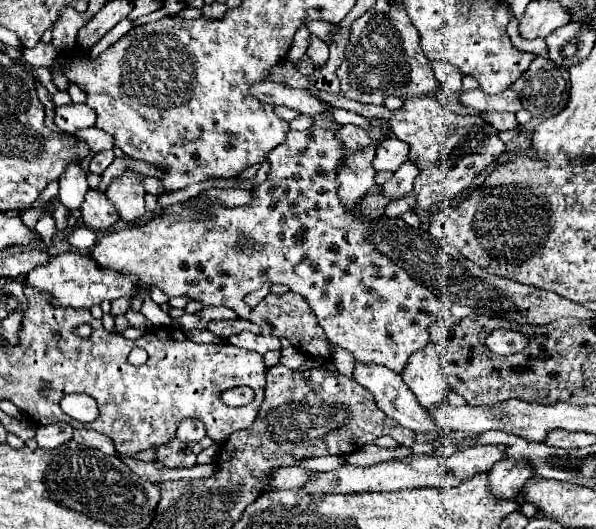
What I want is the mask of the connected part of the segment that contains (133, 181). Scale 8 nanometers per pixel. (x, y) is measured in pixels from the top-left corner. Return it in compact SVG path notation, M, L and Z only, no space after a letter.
M128 170L120 178L112 180L108 186L108 200L116 206L120 220L126 224L134 224L138 218L144 216L144 188L140 182L140 174Z

